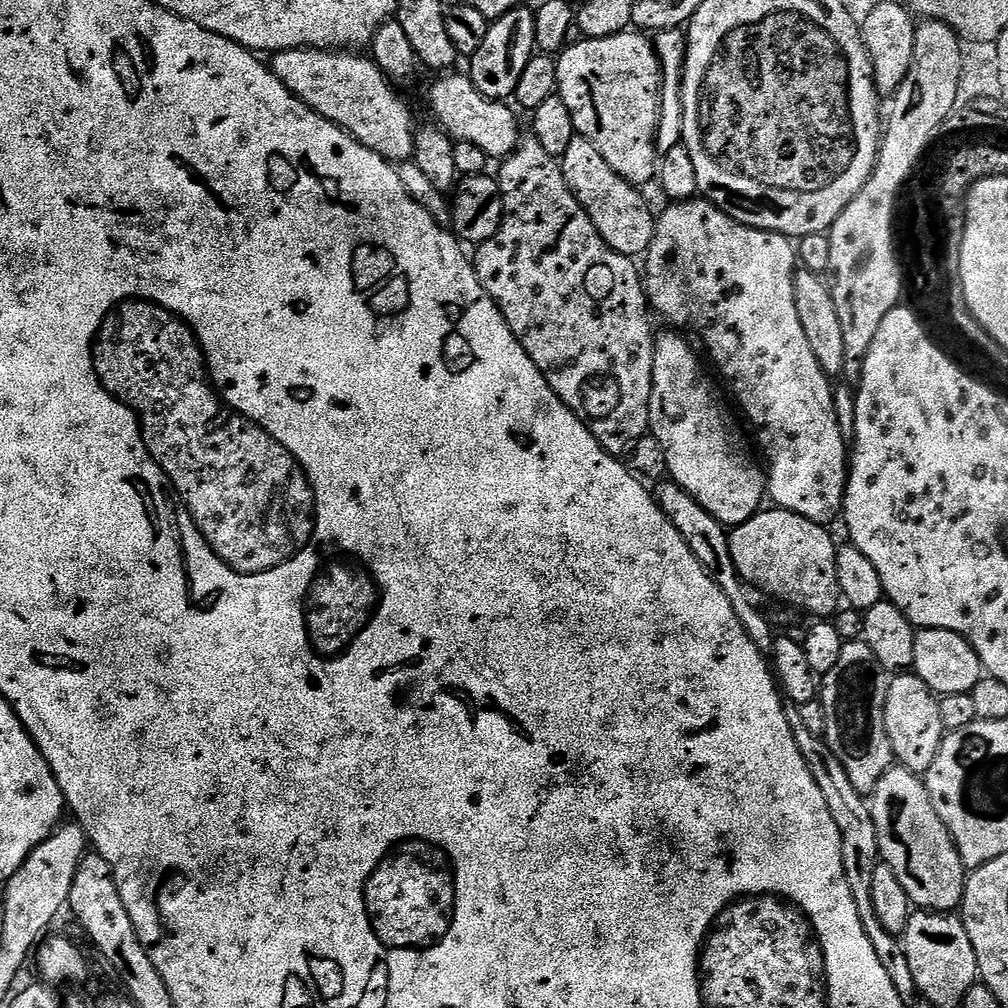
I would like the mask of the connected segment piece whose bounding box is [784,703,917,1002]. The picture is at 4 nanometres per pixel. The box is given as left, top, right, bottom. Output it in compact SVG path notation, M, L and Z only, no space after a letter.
M785 703L784 713L786 722L790 722L790 730L798 742L798 750L802 750L802 758L806 758L806 766L810 766L810 774L814 774L814 782L818 782L818 790L822 790L822 798L826 798L826 806L830 806L830 815L834 817L834 823L838 825L838 834L842 834L842 870L846 874L846 882L850 885L850 894L854 894L854 906L858 906L858 918L862 918L862 930L866 930L866 938L870 938L870 946L874 946L874 954L878 954L878 962L886 966L886 974L890 974L890 982L894 982L894 990L904 1001L911 1001L911 996L917 995L914 974L910 974L910 962L906 962L906 950L904 949L901 937L890 934L886 926L882 926L881 919L878 918L877 911L874 910L873 883L874 870L882 863L880 859L880 847L878 846L878 830L874 826L874 818L869 801L858 790L854 790L854 785L850 783L850 778L846 775L846 766L838 762L834 750L830 750L827 740L823 736L810 734L804 723L799 707L795 704Z

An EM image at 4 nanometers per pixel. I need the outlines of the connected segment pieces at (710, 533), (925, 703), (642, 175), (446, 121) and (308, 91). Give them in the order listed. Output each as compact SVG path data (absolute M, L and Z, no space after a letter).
M665 482L654 488L654 495L656 503L671 518L672 525L676 527L678 534L682 534L682 538L690 546L698 562L702 562L702 566L716 580L716 585L724 591L726 598L730 598L730 606L734 606L734 614L738 614L738 622L742 622L742 630L746 630L750 642L754 642L762 650L771 649L774 639L772 624L752 605L752 600L748 597L749 589L736 573L736 567L730 558L728 532L725 525L719 524L690 493L682 490L682 486Z
M896 674L889 679L884 721L892 755L899 767L923 774L928 771L934 758L938 758L938 750L946 735L946 729L942 726L942 714L938 714L939 705L936 693L928 689L922 678L914 674Z
M640 30L618 32L613 36L594 38L593 40L583 38L577 45L565 47L563 51L559 53L556 65L558 66L556 90L558 95L562 98L562 102L566 102L566 110L570 110L570 118L576 127L576 135L584 136L590 142L594 142L594 150L598 150L598 154L602 154L602 158L606 158L606 163L610 165L610 170L614 170L619 176L630 181L631 184L644 186L644 183L646 183L651 176L653 179L658 172L656 127L658 126L658 118L660 117L660 81L662 79L660 60L656 56L653 41Z
M456 74L441 75L444 77L432 88L432 112L437 116L435 119L439 127L456 140L474 142L474 146L481 148L490 158L509 156L517 148L518 137L521 135L520 124L515 114L507 108L509 105L503 100L483 97L475 89L468 74L452 75Z
M286 48L271 57L270 67L306 106L346 129L358 142L389 162L407 161L414 139L412 112L376 61L356 55L360 54L352 50Z

